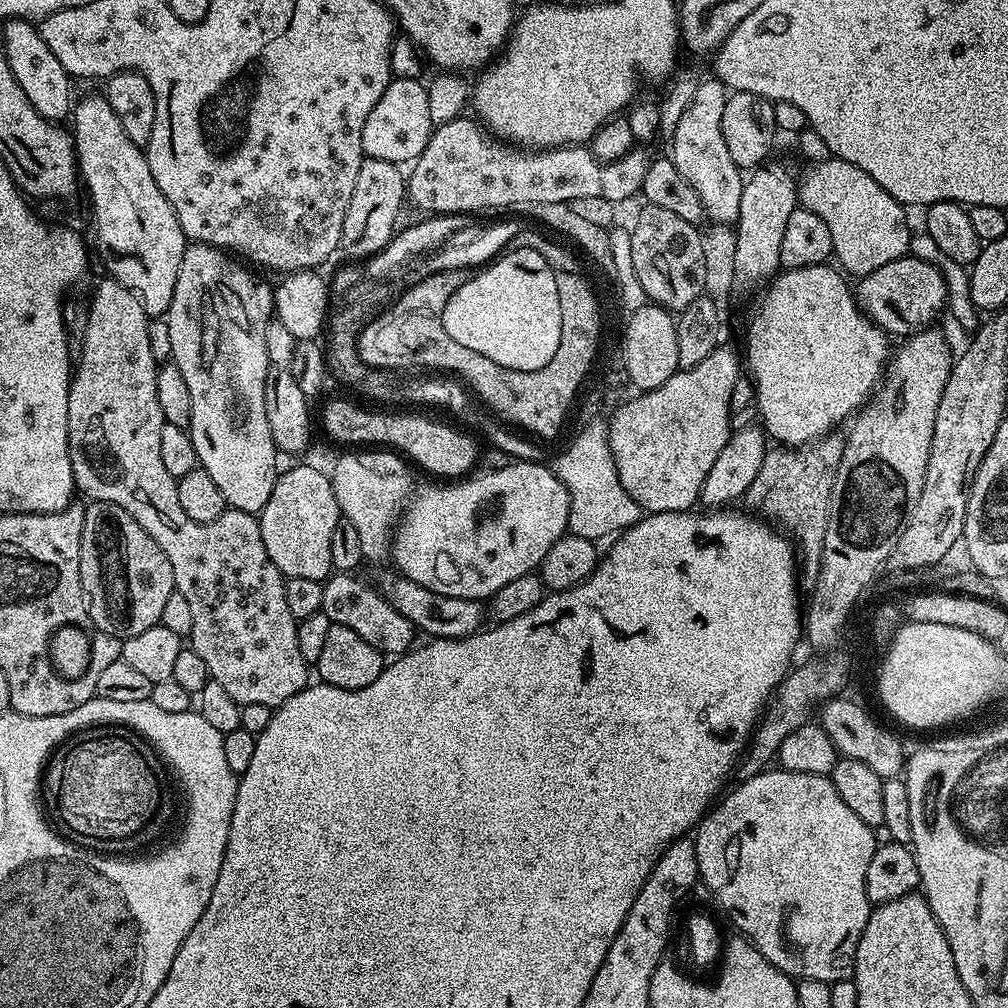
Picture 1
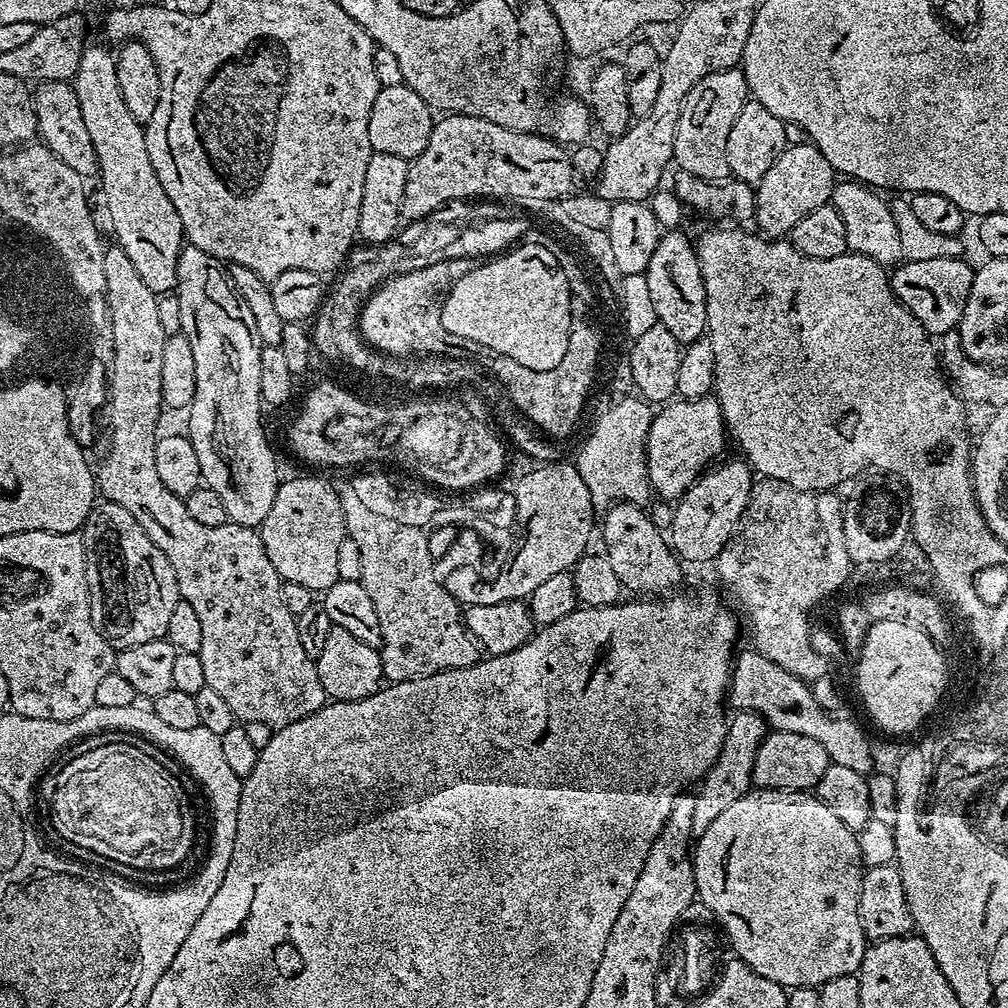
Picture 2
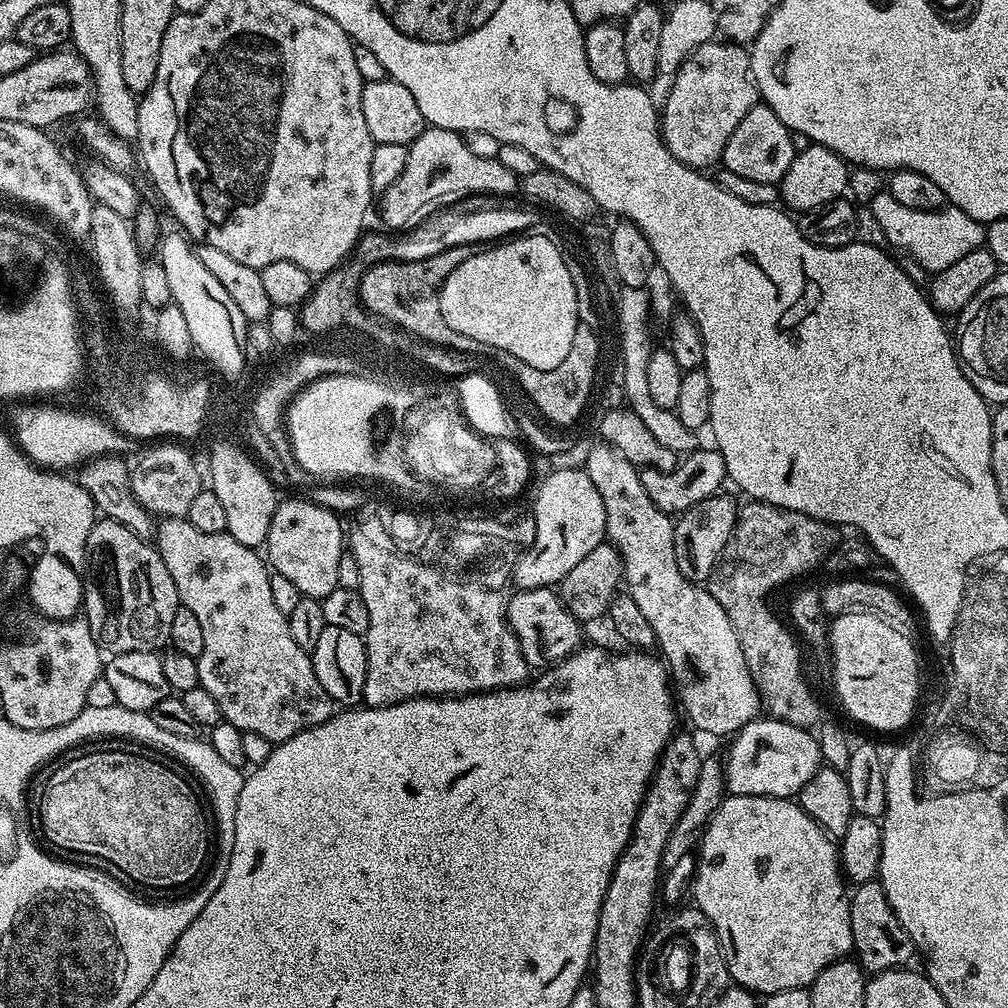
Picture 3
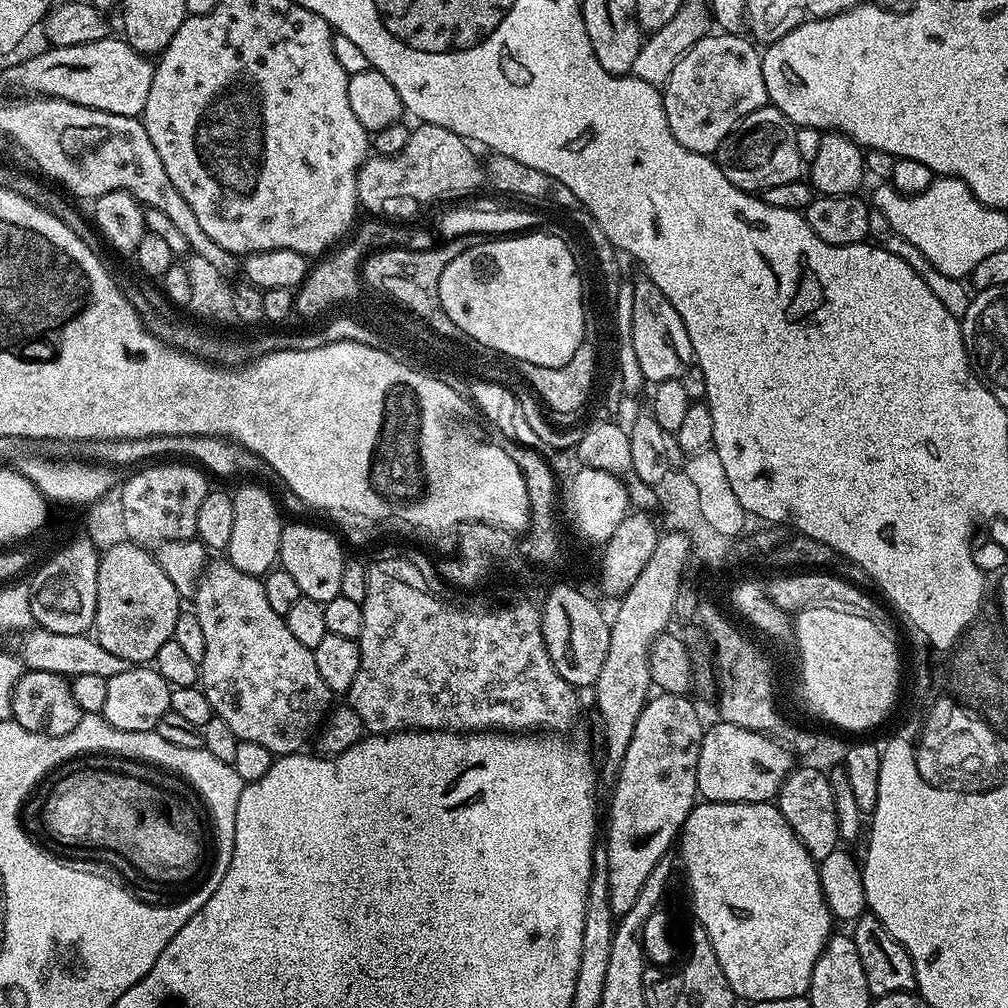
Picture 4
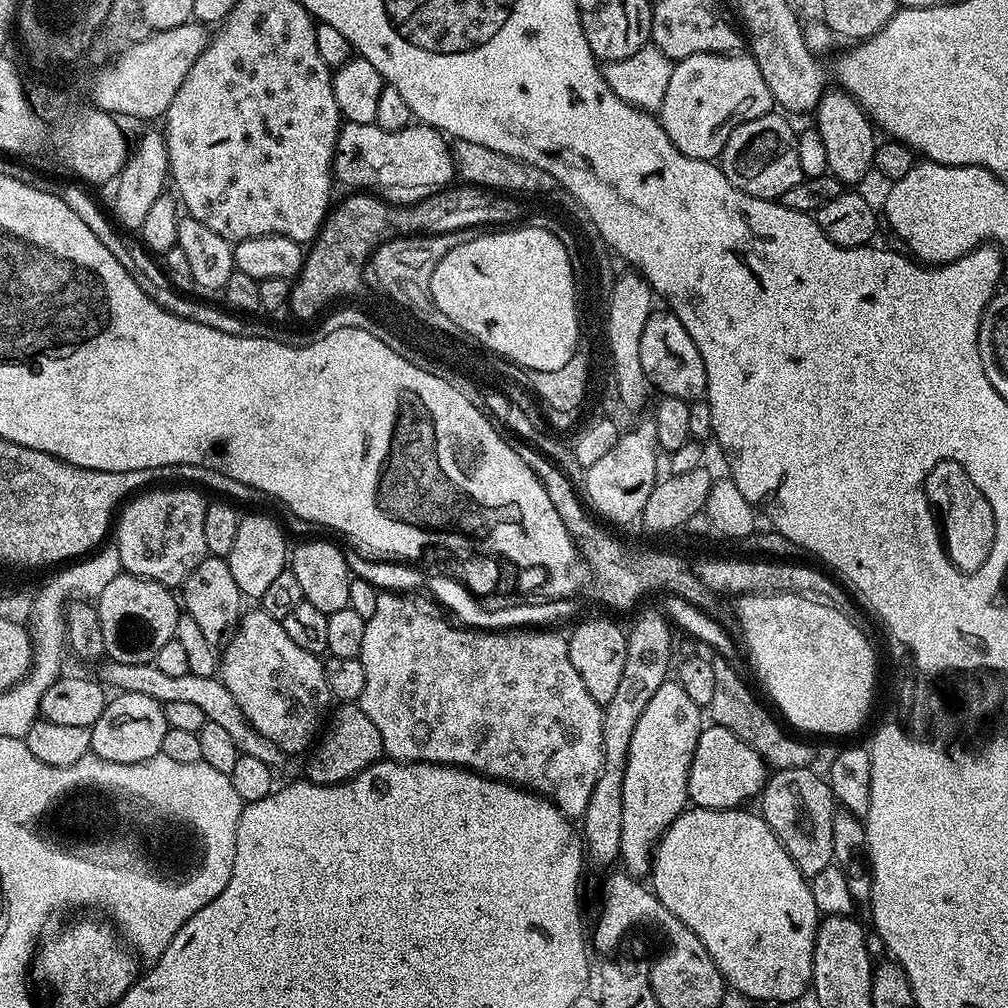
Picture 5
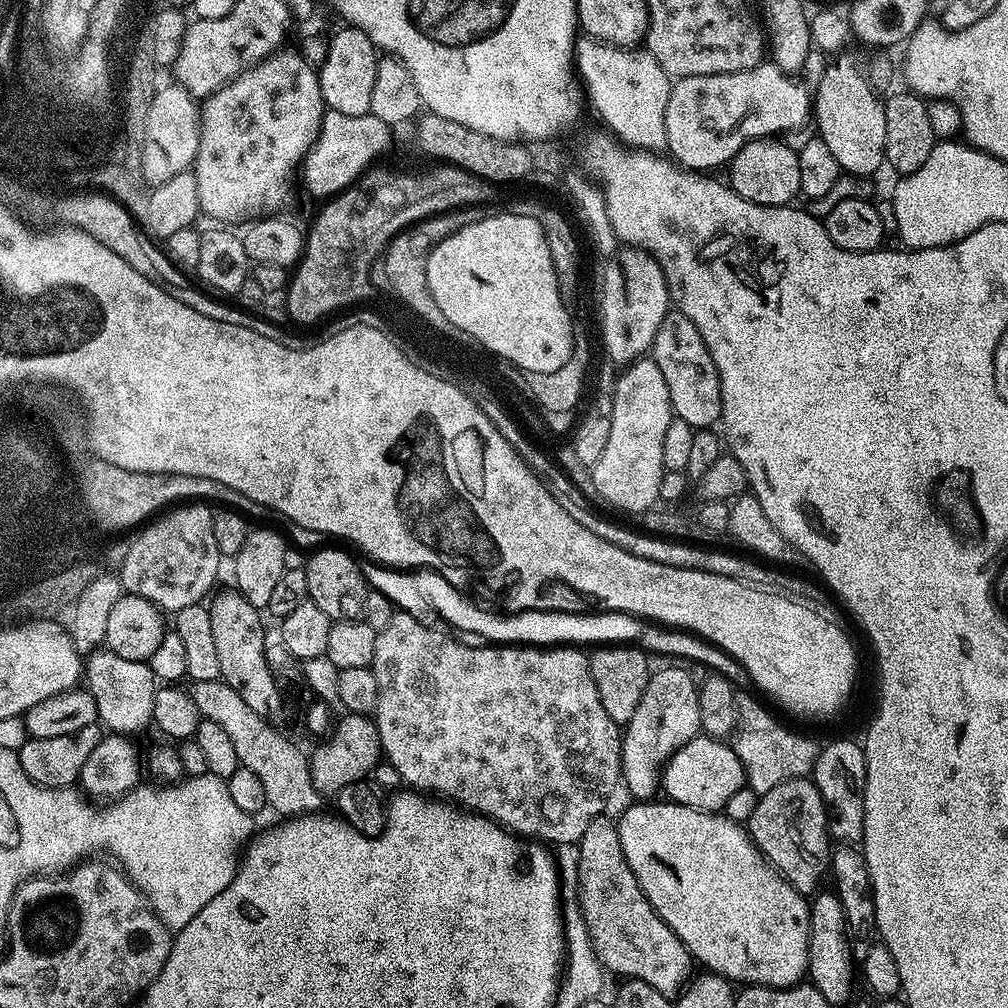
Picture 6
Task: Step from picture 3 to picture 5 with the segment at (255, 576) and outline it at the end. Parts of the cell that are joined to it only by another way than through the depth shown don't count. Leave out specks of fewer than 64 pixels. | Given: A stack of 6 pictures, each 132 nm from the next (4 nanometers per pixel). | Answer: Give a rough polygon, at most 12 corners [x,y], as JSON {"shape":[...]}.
{"shape":[[245,611],[218,679],[257,734],[313,747],[324,660]]}

